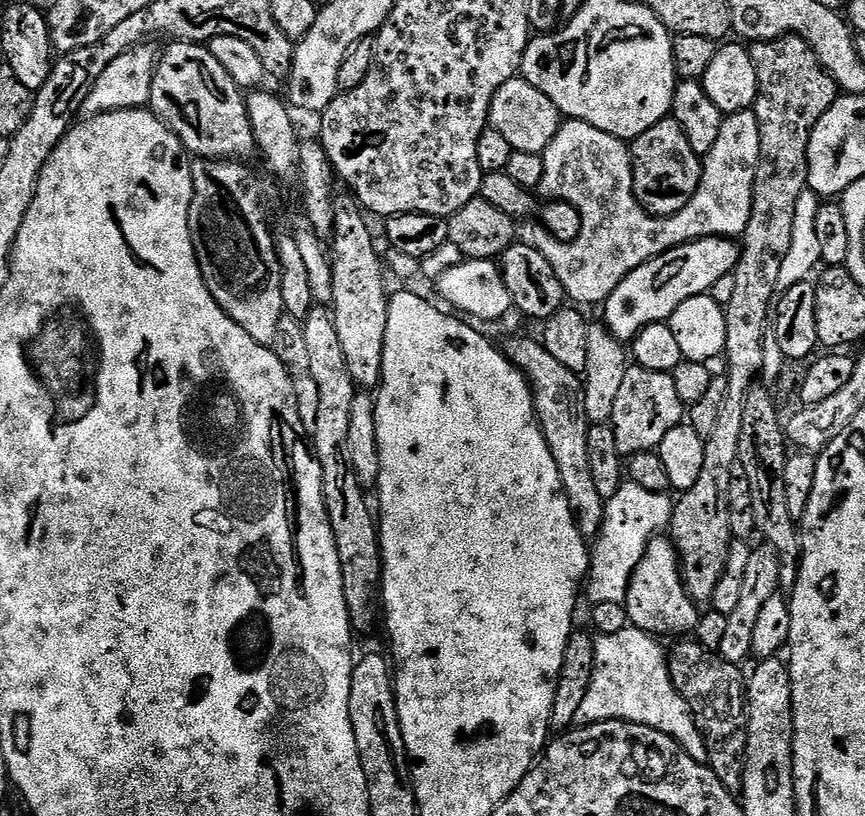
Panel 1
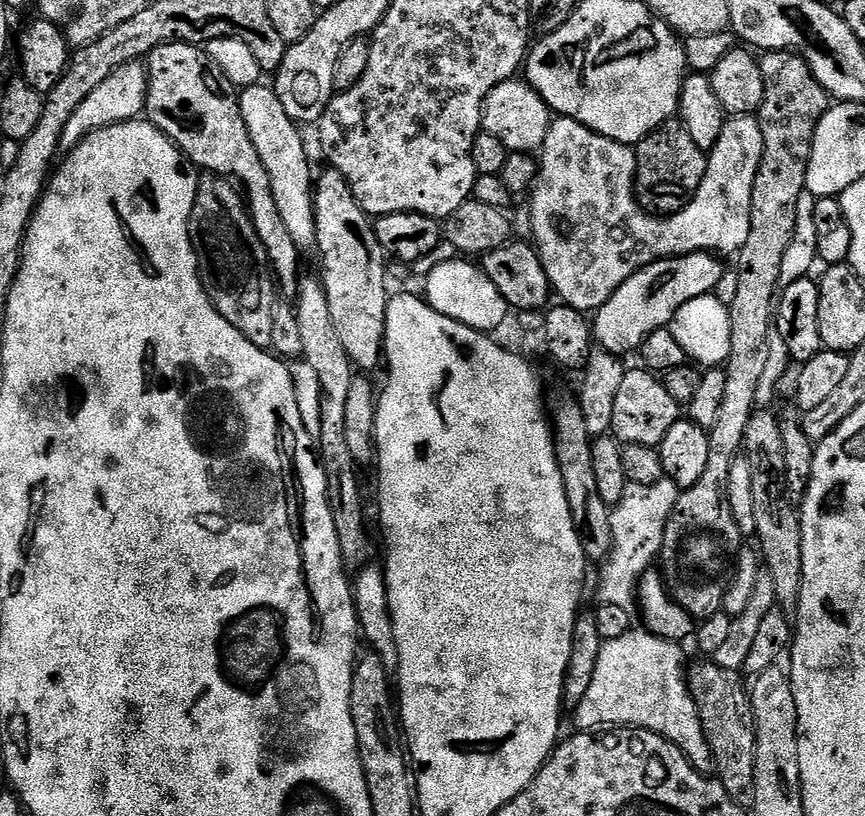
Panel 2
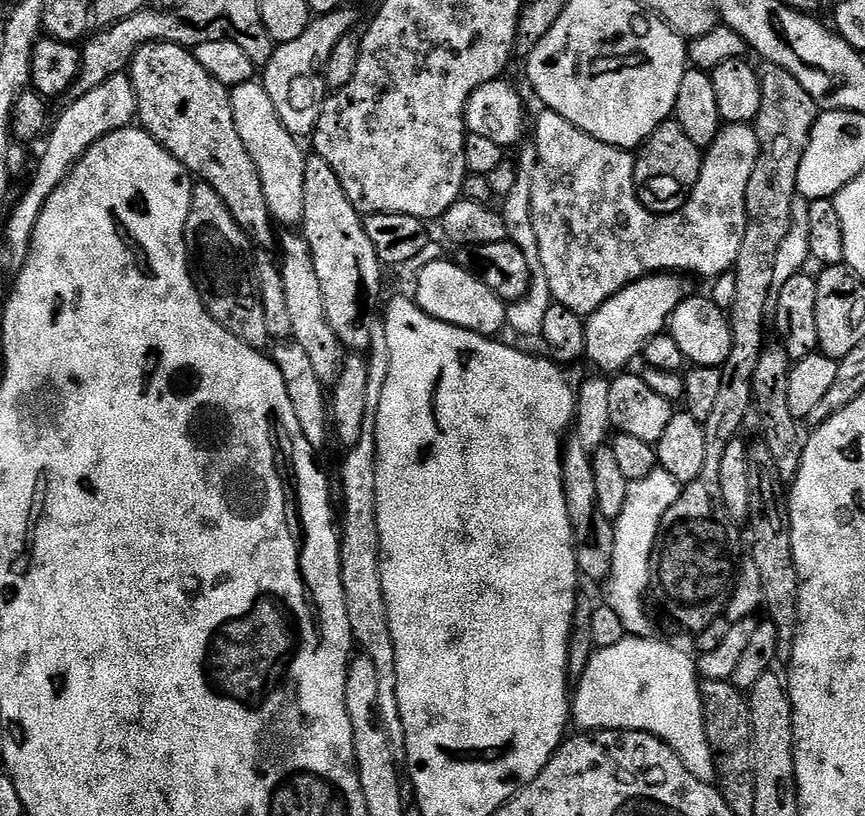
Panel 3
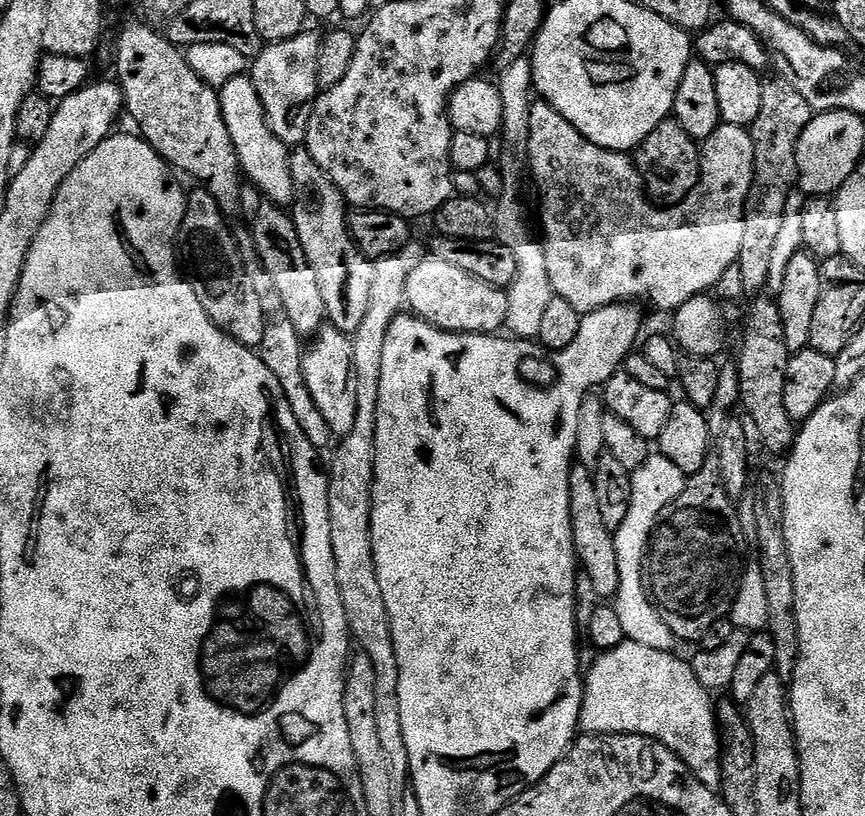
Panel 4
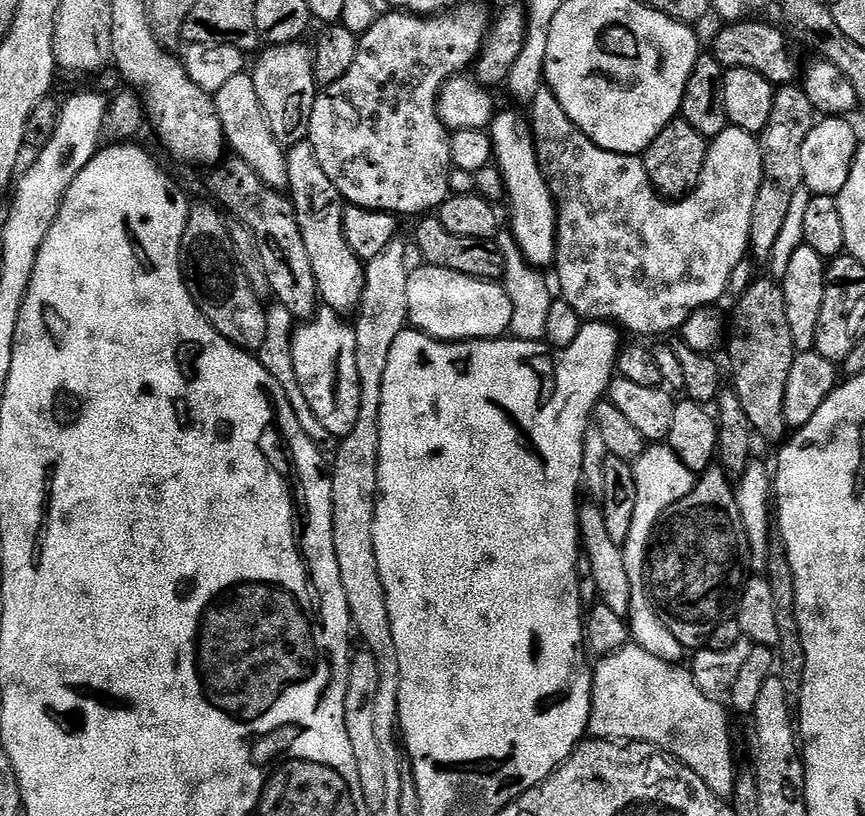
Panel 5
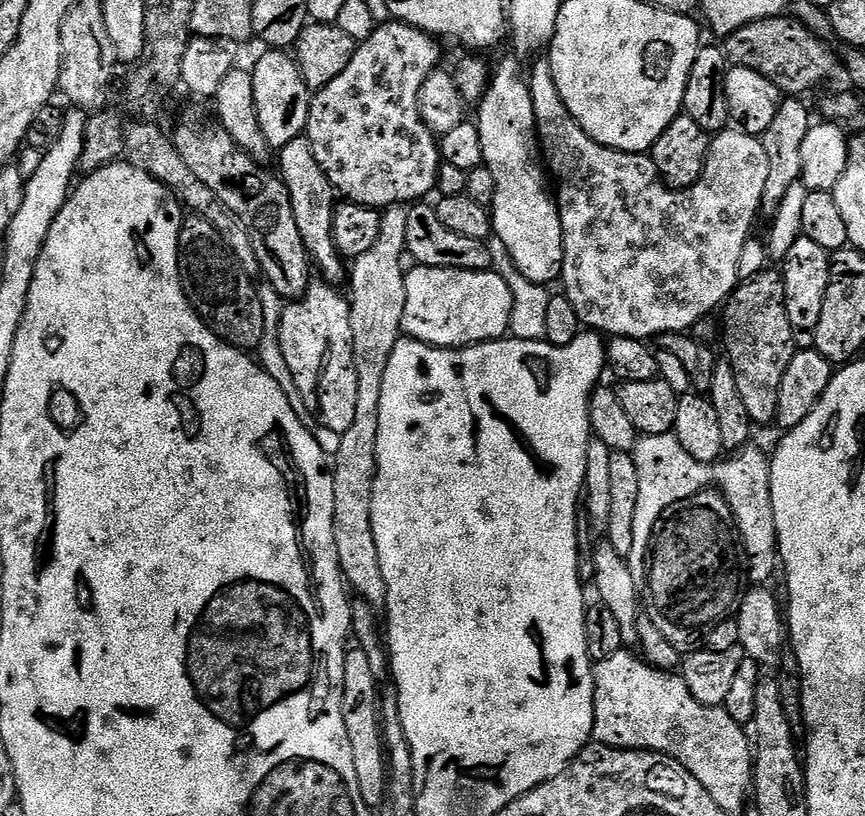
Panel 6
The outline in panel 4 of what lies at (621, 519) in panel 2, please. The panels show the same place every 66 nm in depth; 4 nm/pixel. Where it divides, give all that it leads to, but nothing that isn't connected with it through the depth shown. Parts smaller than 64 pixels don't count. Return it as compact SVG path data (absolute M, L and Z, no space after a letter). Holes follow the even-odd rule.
M659 454L649 455L648 461L636 472L632 473L630 486L630 510L626 514L622 526L615 532L614 550L618 554L618 574L620 575L620 589L614 597L614 607L622 622L625 640L638 642L638 646L650 646L650 650L662 650L675 653L676 647L681 647L682 641L666 626L662 614L650 599L649 589L646 587L646 557L648 542L652 538L652 531L656 529L658 518L670 502L674 502L682 494L686 477L670 458Z

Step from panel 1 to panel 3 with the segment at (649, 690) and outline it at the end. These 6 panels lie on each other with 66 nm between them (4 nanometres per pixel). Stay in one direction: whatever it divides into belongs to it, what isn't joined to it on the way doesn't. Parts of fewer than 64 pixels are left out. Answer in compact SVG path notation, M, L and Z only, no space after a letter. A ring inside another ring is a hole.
M630 636L605 648L597 647L590 662L575 685L570 700L570 720L577 729L588 734L597 732L648 732L664 744L668 744L678 754L678 758L702 782L712 784L716 780L716 759L712 757L712 747L704 725L704 698L700 694L701 677L698 664L691 660L680 648L656 640L652 636Z

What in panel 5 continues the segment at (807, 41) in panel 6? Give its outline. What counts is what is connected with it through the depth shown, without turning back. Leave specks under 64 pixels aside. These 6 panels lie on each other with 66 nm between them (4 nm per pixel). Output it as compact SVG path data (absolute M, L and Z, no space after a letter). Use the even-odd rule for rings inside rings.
M745 18L723 25L724 29L712 40L710 55L720 63L721 68L745 68L754 70L754 74L762 74L773 86L788 86L797 79L796 60L792 57L792 48L788 45L789 33L783 27L775 28L764 20Z

